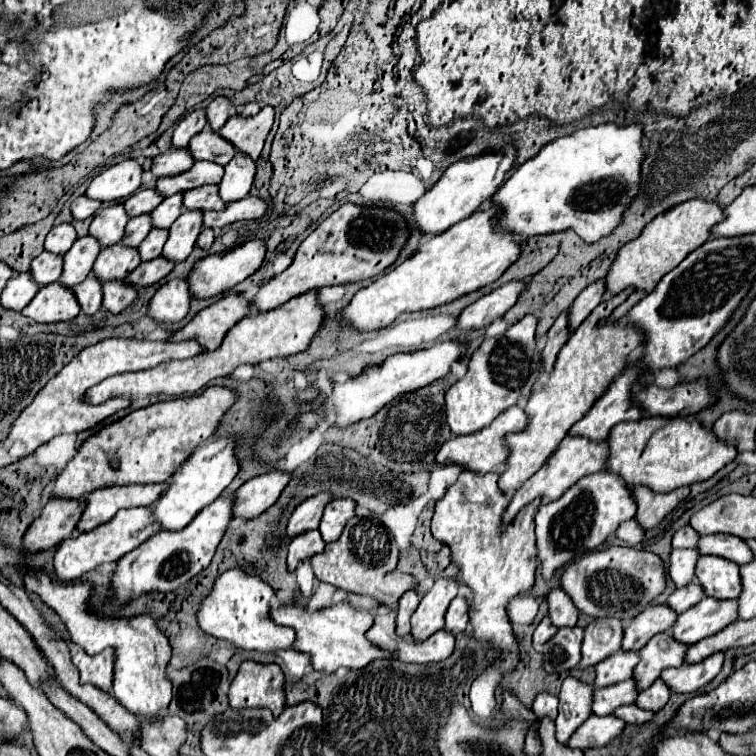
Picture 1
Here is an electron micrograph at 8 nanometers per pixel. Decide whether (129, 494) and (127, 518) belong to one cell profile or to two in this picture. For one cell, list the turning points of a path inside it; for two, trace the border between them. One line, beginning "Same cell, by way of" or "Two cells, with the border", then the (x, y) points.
Two cells, with the border (75, 533), (80, 534), (92, 531), (98, 525), (111, 521), (112, 517), (115, 517), (116, 513), (122, 509), (149, 506)

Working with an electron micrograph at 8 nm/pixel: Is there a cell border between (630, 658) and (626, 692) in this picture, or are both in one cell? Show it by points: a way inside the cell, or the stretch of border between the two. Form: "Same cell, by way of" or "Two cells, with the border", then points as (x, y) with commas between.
Two cells, with the border (595, 688), (608, 688), (610, 685), (620, 684), (621, 682), (633, 678)

